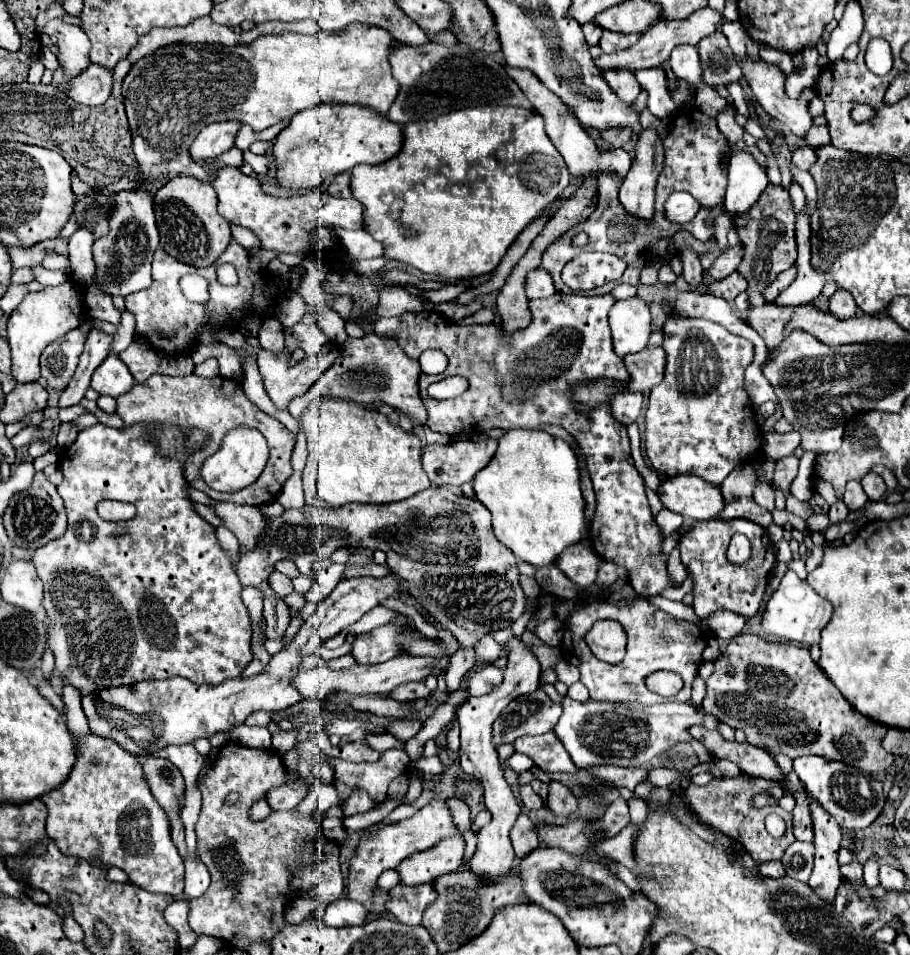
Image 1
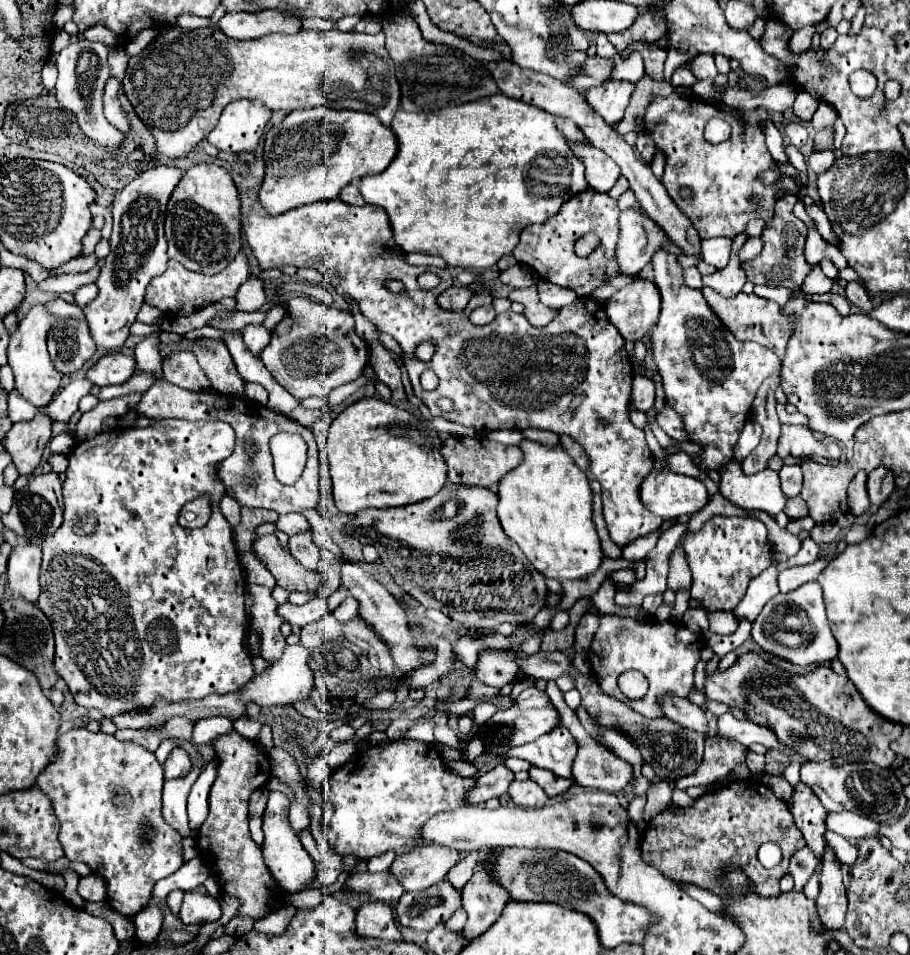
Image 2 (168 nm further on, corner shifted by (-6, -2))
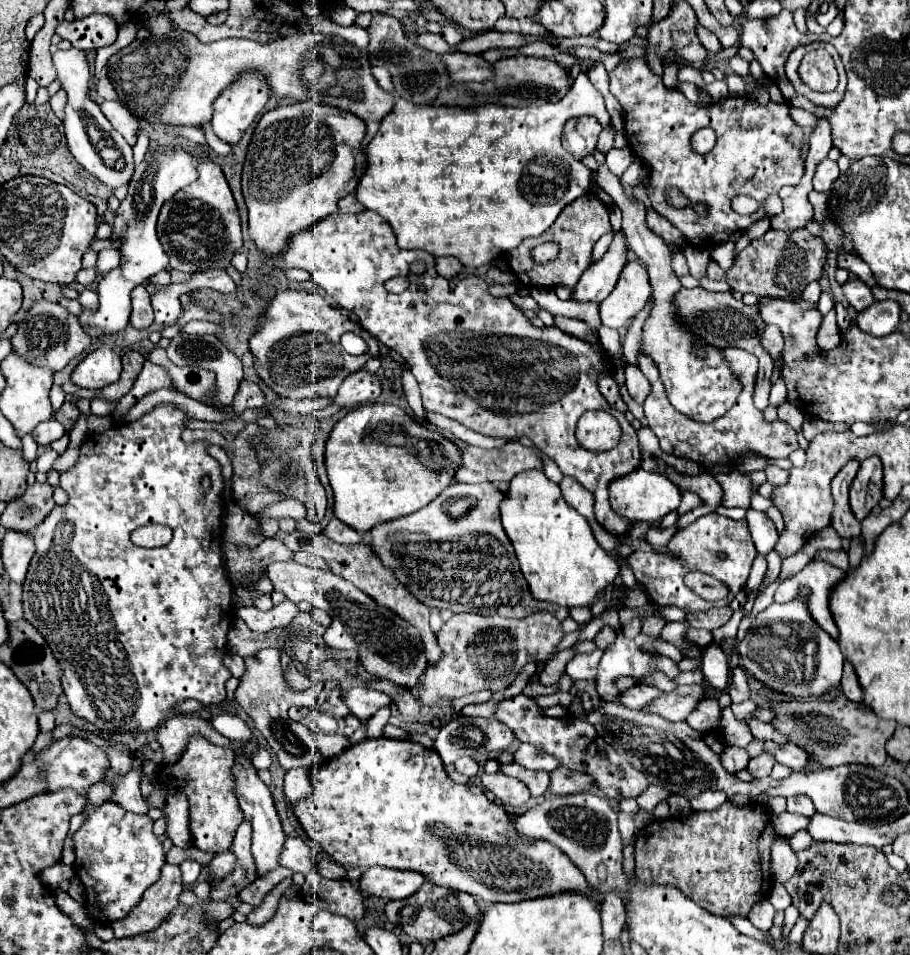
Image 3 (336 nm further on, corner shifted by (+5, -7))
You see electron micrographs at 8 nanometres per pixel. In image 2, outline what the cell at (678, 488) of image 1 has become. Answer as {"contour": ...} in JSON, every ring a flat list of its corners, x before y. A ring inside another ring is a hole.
{"contour":[[662,469,652,471,642,481,640,499,662,519,672,519,698,513,708,503,710,495,700,479]]}

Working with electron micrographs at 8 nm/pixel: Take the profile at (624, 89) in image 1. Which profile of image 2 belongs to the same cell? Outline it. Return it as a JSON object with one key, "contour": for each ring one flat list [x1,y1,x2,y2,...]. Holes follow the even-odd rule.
{"contour":[[606,81,598,87,590,87,586,99,608,125,616,125,630,103,634,87,636,85,630,81]]}

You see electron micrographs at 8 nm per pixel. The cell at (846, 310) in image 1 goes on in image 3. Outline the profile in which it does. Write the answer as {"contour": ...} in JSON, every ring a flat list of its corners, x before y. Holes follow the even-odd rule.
{"contour":[[849,278,849,280,843,284,843,292,845,292,845,298,849,300,849,304,851,304,857,312,865,310,865,308,875,300,871,286,867,286,861,278]]}

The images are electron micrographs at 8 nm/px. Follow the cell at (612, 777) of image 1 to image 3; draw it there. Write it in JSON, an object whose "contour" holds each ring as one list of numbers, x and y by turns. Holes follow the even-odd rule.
{"contour":[[563,766,555,768,551,772,551,788,549,792,555,796,569,796,569,794,579,794,587,790,587,786,593,784,593,778,583,774,583,772,571,772]]}

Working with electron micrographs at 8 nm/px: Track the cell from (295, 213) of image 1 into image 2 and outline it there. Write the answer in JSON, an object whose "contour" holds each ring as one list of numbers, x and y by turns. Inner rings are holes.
{"contour":[[330,199,330,201,302,205,282,215,260,215,256,211,250,211,242,215,242,237,256,253,262,269,284,267,284,265,294,265,294,267,312,265,326,277,326,281,342,297,356,299,360,311,378,329,390,333,402,347,402,365,408,371,414,395,424,401,424,405,430,409,434,417,442,417,446,421,460,423,464,427,474,427,476,431,536,427,536,429,546,429,554,433,564,433,576,439,590,459,592,477,598,479,602,485,604,519,608,523,610,539,618,547,626,547,638,537,644,537,660,527,662,519,658,519,658,515,648,511,638,495,642,479,652,471,654,457,646,445,644,431,632,425,630,413,628,413,634,369,624,349,624,339,618,333,618,329,610,323,602,303,596,303,588,297,582,297,582,299,578,297,578,303,558,309,558,317,540,329,532,327,524,315,518,315,512,311,496,315,496,319,488,325,482,325,482,327,472,325,468,315,476,307,482,307,484,303,492,303,492,297,486,291,480,291,480,293,474,293,466,311,452,313,452,311,440,309,436,305,436,297,454,283,450,277,450,271,438,269,438,267,406,265,402,259,404,257,402,249,398,249,398,245,392,239,392,229,390,229,386,211,378,205,368,205,368,203,362,207,354,207,354,205,342,203,340,199],[424,271,438,273,440,285,430,291,420,289,416,285,416,279],[386,279,404,281,406,293,394,295,386,291,384,287],[422,341,430,341,436,347,436,353,428,363,422,363,414,357,414,349],[424,369,432,369,440,379,440,385,434,391,424,391,420,387,420,375],[440,397,448,397,452,401,454,409,450,413,442,413,436,407,436,401]]}

